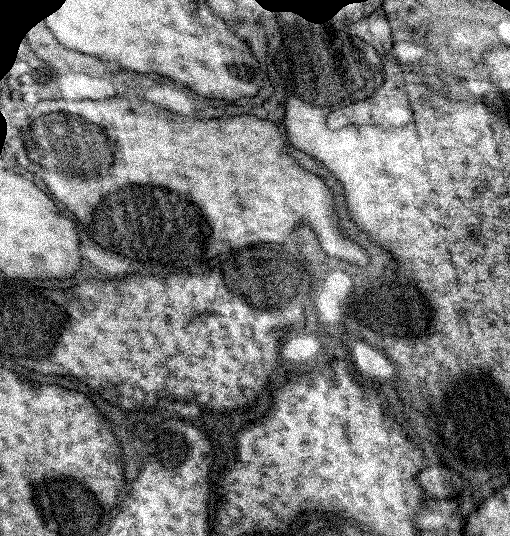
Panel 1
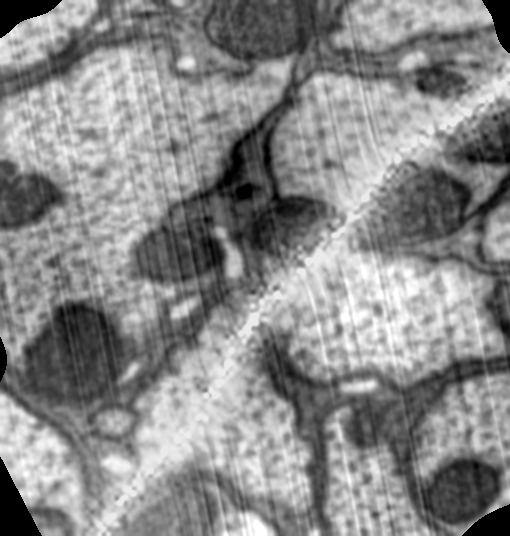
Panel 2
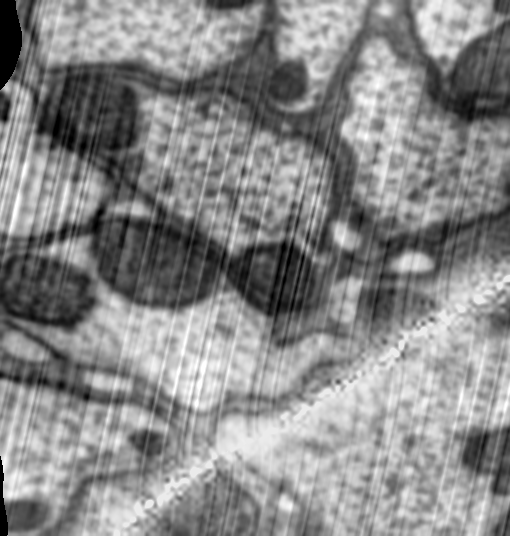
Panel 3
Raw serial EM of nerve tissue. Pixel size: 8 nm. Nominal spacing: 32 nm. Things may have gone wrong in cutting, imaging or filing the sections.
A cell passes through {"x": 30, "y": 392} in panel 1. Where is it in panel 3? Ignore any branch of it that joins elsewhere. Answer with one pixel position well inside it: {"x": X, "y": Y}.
{"x": 186, "y": 4}

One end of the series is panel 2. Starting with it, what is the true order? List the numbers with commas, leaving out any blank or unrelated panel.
2, 1, 3

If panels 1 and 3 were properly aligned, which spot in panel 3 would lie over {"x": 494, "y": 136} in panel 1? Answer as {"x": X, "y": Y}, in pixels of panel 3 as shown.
{"x": 374, "y": 535}

